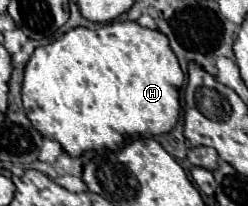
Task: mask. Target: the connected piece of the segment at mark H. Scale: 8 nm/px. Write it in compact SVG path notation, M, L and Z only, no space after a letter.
M114 21L114 23L102 25L100 29L86 29L86 27L70 29L68 33L64 33L54 43L38 47L34 51L34 55L30 57L30 61L26 63L26 67L24 67L22 105L24 105L24 111L26 111L28 119L30 119L30 123L42 133L42 137L58 141L68 155L80 157L84 151L90 151L90 149L106 147L108 150L118 150L124 146L127 137L134 137L134 135L136 135L136 139L146 139L162 135L162 133L168 133L176 125L176 121L178 121L178 113L180 113L180 103L178 103L180 91L178 89L182 87L182 83L184 83L184 75L182 75L182 69L178 65L176 55L172 53L170 45L168 45L168 37L166 35L162 35L160 31L152 31L152 29L140 27L136 21Z

